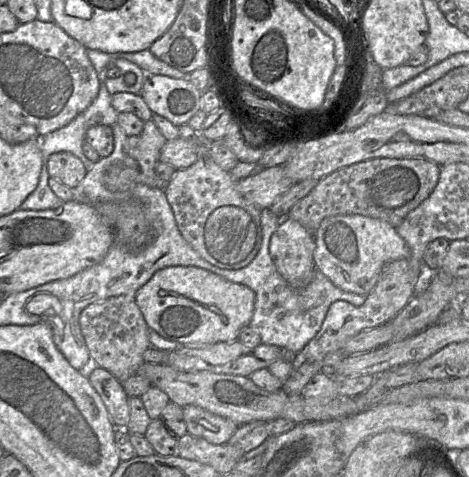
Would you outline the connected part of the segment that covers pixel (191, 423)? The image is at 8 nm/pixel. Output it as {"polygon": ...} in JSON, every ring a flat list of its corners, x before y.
{"polygon":[[195,405,184,406,183,416,187,433,211,444,226,444,239,427,233,421]]}

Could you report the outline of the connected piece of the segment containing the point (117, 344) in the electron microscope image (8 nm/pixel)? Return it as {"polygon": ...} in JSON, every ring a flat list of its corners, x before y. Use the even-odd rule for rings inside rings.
{"polygon":[[121,295,92,303,82,310,79,322,91,363,106,369,121,383,145,363,143,355,150,347,150,328,133,297]]}

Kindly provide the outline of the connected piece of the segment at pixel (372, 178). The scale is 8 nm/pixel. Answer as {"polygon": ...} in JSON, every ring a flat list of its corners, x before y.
{"polygon":[[421,157,368,159,342,167,320,179,305,197,291,207,286,216,300,223,312,234,324,218,345,214,377,218,397,228,432,193,439,174,438,164]]}

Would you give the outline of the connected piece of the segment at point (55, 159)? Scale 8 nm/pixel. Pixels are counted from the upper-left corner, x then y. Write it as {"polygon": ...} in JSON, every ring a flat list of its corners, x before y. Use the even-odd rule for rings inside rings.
{"polygon":[[58,152,48,158,49,176,61,184,75,188,84,179,87,170,83,162,70,152]]}

